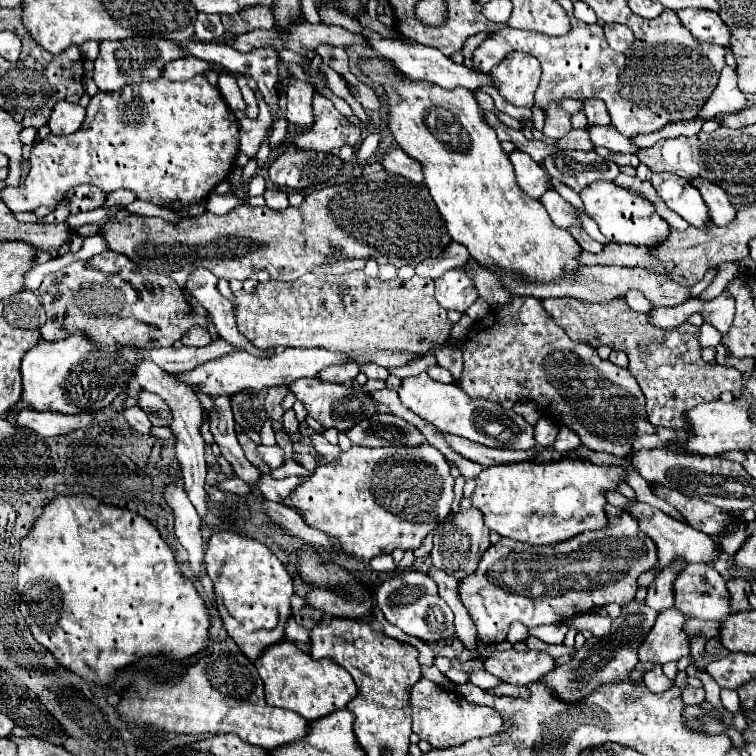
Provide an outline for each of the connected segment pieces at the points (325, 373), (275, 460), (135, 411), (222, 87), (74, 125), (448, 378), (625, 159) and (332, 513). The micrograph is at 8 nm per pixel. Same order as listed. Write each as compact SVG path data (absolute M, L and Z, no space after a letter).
M347 362L345 366L327 366L318 374L319 378L327 382L349 382L359 374L359 366L355 362Z
M275 444L275 446L259 446L259 454L261 454L261 458L271 466L271 468L279 468L279 466L283 466L283 450L281 450L281 446L279 444Z
M137 406L125 410L125 420L129 422L131 428L135 428L141 434L149 434L151 428L153 428L153 424L147 420L147 414L141 408L137 408Z
M231 72L229 74L219 74L219 92L221 92L223 100L229 104L231 110L245 110L245 102L241 98L237 80Z
M61 100L59 104L55 104L51 118L47 122L47 126L51 128L51 134L55 136L65 136L65 134L73 134L81 128L85 120L85 108L79 104L71 104Z
M433 366L433 368L429 368L427 374L429 374L433 380L437 380L437 382L455 382L455 378L451 376L451 372L445 370L445 368L441 368L441 366Z
M609 152L609 158L617 164L627 164L627 166L635 166L635 168L641 164L635 154L613 154L613 152Z
M425 444L425 452L419 454L433 454L435 462L399 462L399 460L385 460L385 452L389 454L407 454L405 448L397 450L385 450L385 448L363 448L363 446L351 446L347 452L341 452L341 456L333 462L317 466L311 478L307 478L293 494L285 500L285 504L295 506L299 514L311 524L313 528L319 528L327 532L329 536L337 538L343 546L343 550L349 556L355 556L359 560L373 560L381 554L391 554L395 548L401 550L417 550L423 542L423 538L435 530L435 526L447 518L451 512L453 502L453 476L451 466L445 460L445 456Z

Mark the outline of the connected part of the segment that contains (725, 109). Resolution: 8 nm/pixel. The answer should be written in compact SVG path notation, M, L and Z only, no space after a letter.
M725 66L717 88L713 90L713 94L707 100L707 104L699 110L699 114L695 118L711 120L711 118L721 116L721 114L741 112L743 108L747 108L747 98L737 88L737 74L733 72L733 68Z

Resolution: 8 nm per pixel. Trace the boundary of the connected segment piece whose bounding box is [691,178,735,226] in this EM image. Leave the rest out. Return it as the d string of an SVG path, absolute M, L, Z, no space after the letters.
M695 178L695 180L691 180L691 184L701 192L715 226L727 226L727 224L731 224L731 220L735 220L735 206L731 204L731 200L723 188L715 186L703 178Z

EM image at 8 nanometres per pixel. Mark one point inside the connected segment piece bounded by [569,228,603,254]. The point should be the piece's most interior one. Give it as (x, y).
(585, 241)

